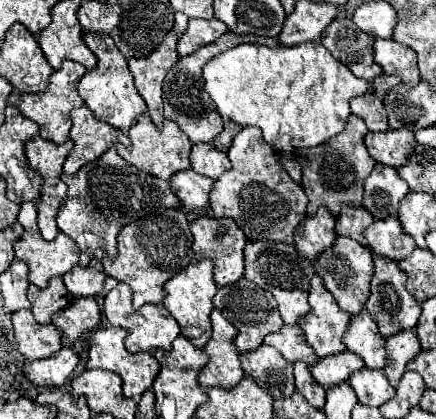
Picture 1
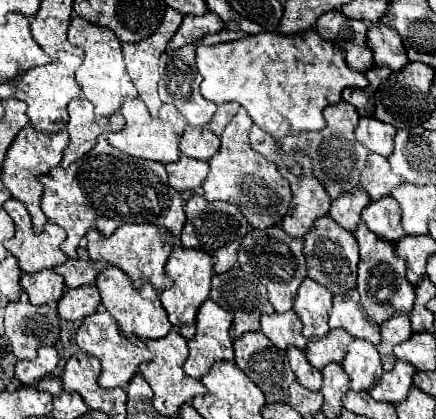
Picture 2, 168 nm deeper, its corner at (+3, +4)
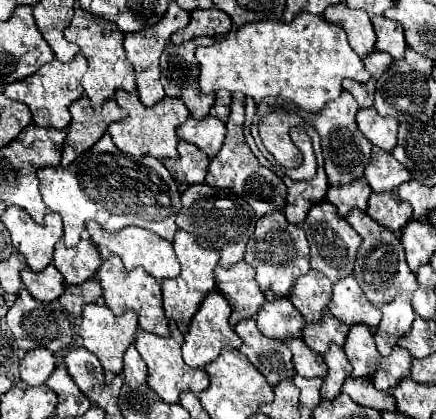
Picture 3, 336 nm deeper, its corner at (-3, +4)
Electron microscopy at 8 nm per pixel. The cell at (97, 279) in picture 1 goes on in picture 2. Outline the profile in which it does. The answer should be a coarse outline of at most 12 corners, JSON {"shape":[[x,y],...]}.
{"shape":[[86,248],[54,271],[66,287],[96,285],[98,271]]}

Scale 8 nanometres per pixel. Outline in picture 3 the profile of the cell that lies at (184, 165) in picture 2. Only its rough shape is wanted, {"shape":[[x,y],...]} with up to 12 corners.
{"shape":[[178,143],[178,157],[164,159],[182,185],[204,183],[208,155]]}

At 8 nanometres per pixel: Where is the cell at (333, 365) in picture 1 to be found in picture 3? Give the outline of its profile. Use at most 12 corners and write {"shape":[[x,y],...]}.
{"shape":[[332,313],[306,323],[302,341],[316,353],[344,345],[350,325]]}

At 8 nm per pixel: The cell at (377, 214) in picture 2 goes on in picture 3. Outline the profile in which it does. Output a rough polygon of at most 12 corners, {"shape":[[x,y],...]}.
{"shape":[[396,191],[372,193],[366,211],[376,223],[400,231],[412,209]]}

